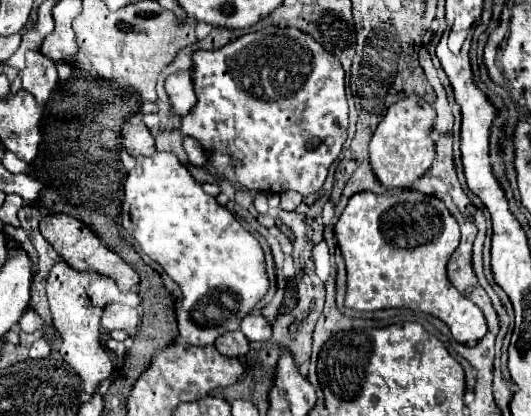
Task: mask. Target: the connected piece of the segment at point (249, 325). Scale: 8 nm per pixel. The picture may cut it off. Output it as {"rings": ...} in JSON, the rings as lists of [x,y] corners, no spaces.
{"rings":[[[248,314],[244,320],[242,320],[242,326],[240,330],[244,332],[244,336],[248,340],[258,340],[258,342],[264,342],[272,336],[272,324],[262,316],[262,314]]]}

